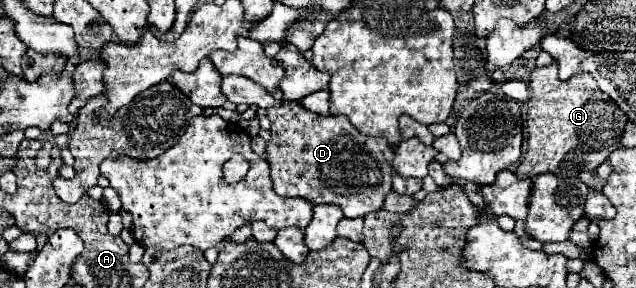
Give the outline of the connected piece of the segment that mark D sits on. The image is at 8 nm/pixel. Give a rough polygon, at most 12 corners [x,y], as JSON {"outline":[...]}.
{"outline":[[268,108],[274,192],[366,216],[394,150],[346,116]]}

